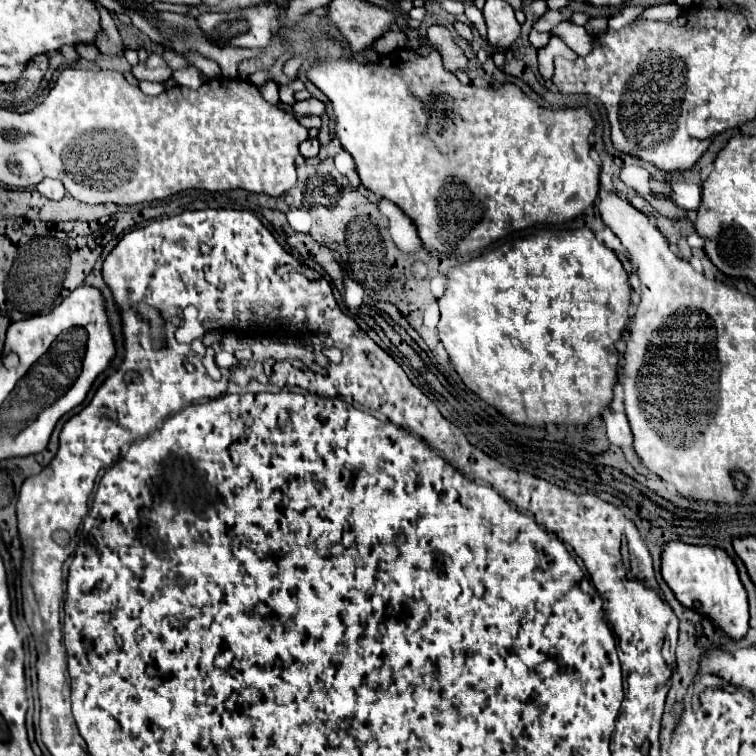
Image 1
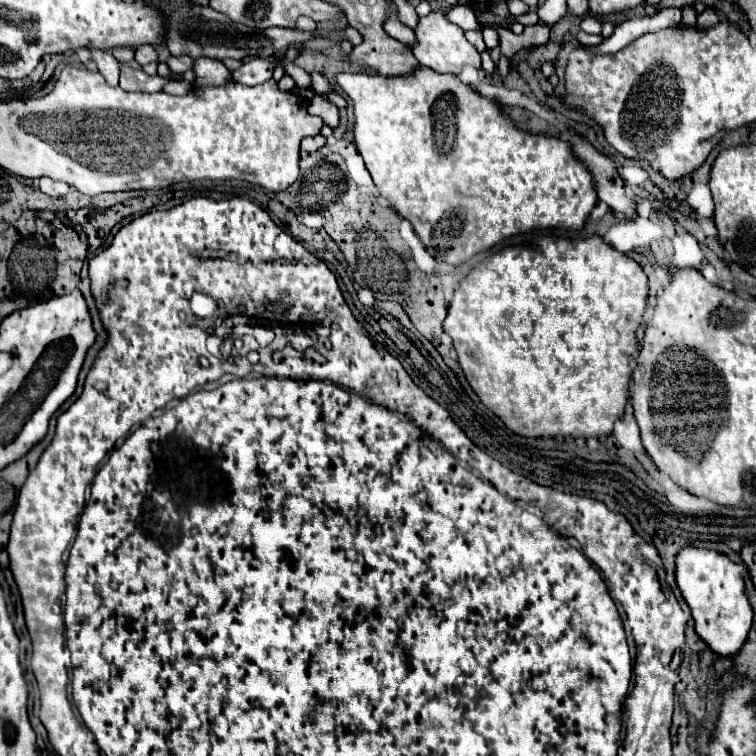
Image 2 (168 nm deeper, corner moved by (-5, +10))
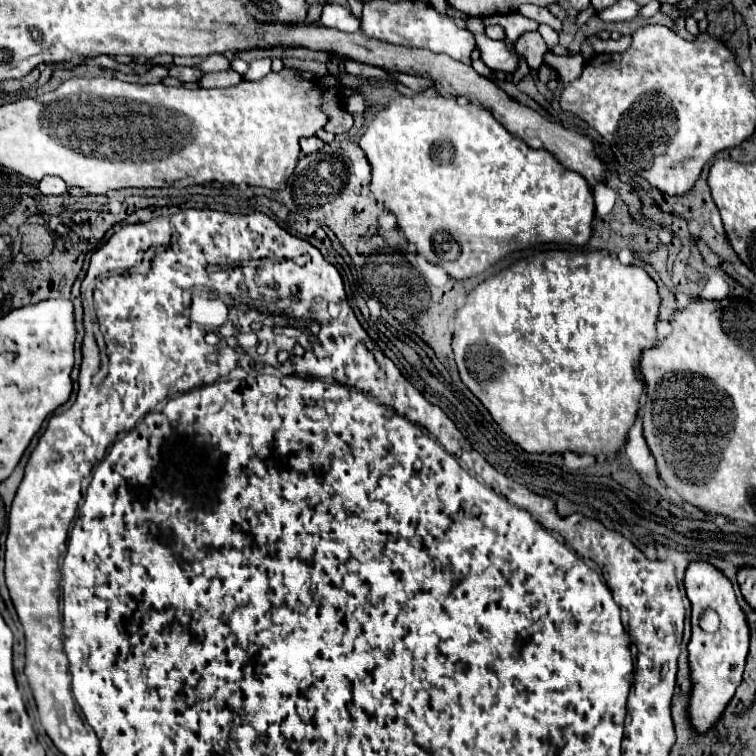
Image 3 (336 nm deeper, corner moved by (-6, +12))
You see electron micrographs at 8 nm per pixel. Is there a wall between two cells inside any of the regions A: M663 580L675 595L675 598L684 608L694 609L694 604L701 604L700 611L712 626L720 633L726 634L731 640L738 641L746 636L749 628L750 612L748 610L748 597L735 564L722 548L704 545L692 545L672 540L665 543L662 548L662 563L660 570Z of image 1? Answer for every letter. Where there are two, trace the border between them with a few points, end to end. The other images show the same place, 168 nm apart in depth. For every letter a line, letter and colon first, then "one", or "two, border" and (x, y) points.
A: one

